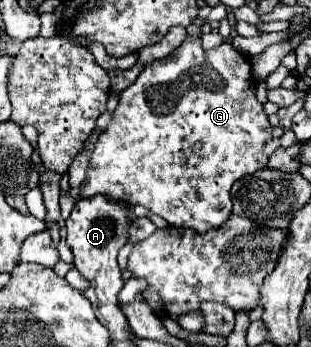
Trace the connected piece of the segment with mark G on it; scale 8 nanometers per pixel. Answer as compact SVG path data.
M188 35L182 41L182 45L172 55L168 55L166 59L160 59L160 61L154 61L154 63L146 65L144 71L138 75L138 79L120 93L120 103L118 103L118 107L114 111L112 123L98 137L96 147L94 147L94 151L90 155L90 165L86 169L86 183L82 185L80 197L92 197L92 195L98 195L98 193L112 195L112 201L128 203L128 205L142 205L142 207L150 209L152 213L160 215L162 219L166 219L172 227L190 227L190 229L194 229L198 233L210 231L212 227L222 227L232 215L230 189L232 189L234 181L244 177L244 175L250 175L250 173L254 173L258 169L264 169L266 163L268 163L268 157L262 153L262 147L272 137L270 135L270 123L268 123L268 115L262 109L262 103L256 99L254 87L256 87L256 79L252 77L250 57L246 57L244 53L234 49L230 43L222 43L220 47L214 47L214 49L206 51L202 47L200 37L190 37Z

